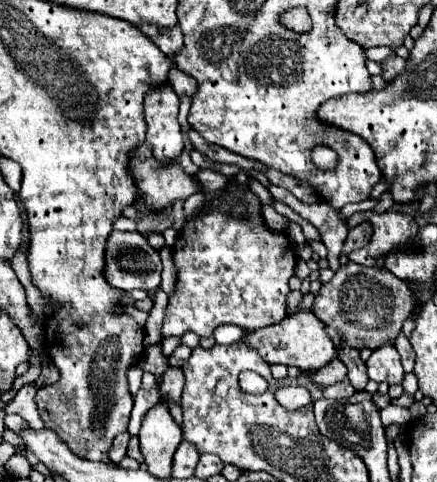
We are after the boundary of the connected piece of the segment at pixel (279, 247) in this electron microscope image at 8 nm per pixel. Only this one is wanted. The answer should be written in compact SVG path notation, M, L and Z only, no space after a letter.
M232 185L232 195L244 203L248 219L232 219L218 209L202 209L178 231L174 245L178 285L168 301L162 325L164 337L184 335L186 331L210 337L224 323L254 331L280 323L288 315L286 297L290 293L288 281L296 267L296 245L282 231L266 225L256 193Z

